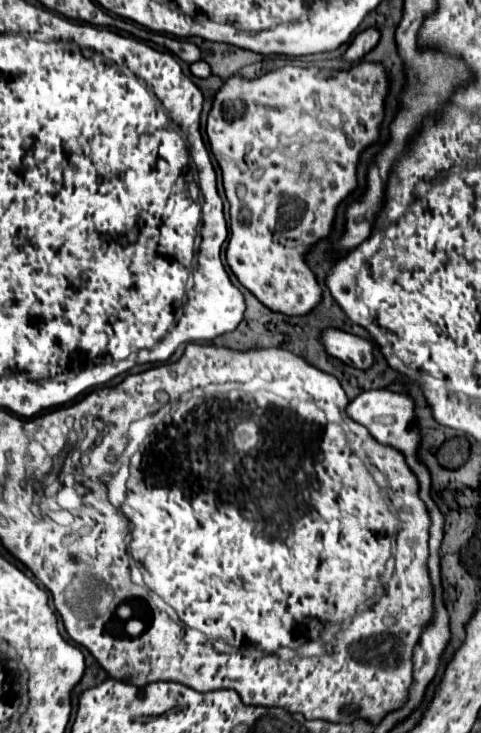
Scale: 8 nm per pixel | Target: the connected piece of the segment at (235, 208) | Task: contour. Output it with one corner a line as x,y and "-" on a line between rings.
360,62
354,64
348,70
318,70
318,68
298,68
298,66
284,66
268,72
260,80
244,80
244,78
230,78
222,84
222,88
214,96
212,110
208,112
208,122
206,122
206,134
210,142
210,152
214,154
220,170
222,170
222,184
226,198
230,202
230,238
226,246
226,262
230,270
236,274
240,284
250,290
268,310
286,314
286,316
302,316
312,312
320,302
322,302
322,288
306,264
306,254
310,248
328,238
332,234
332,224
336,216
336,208
340,206
342,200
346,200
352,190
356,190
356,166
358,166
358,156
362,150
374,144
374,136
380,134
380,126
384,122
384,100
388,96
388,70
382,64
372,64
372,62

